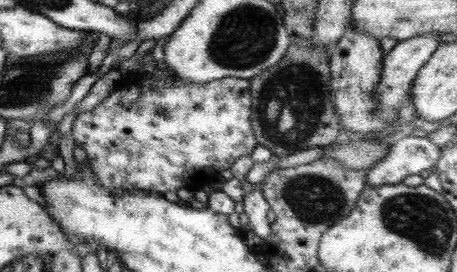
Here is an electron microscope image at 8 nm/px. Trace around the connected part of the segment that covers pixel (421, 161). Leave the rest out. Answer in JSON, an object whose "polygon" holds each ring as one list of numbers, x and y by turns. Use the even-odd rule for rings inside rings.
{"polygon":[[410,134,389,147,388,155,367,171,367,186,400,184,406,177,424,175,436,165,440,149,428,138]]}

